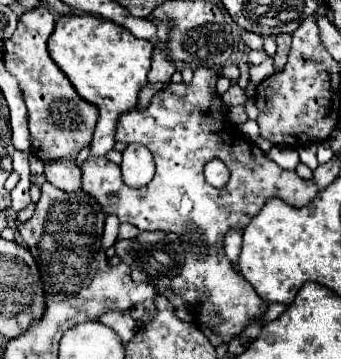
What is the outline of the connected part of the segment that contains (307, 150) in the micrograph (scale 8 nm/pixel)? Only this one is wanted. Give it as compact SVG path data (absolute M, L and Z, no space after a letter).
M316 144L302 146L298 152L300 152L300 162L304 162L310 170L314 170L318 166L318 160L316 160Z

